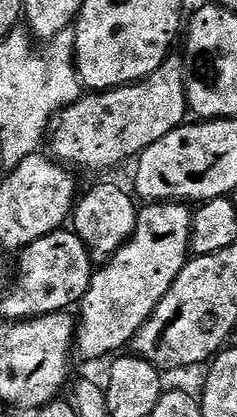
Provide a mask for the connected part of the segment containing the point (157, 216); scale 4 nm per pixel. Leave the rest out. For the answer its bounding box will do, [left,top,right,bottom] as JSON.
[76,201,192,359]

